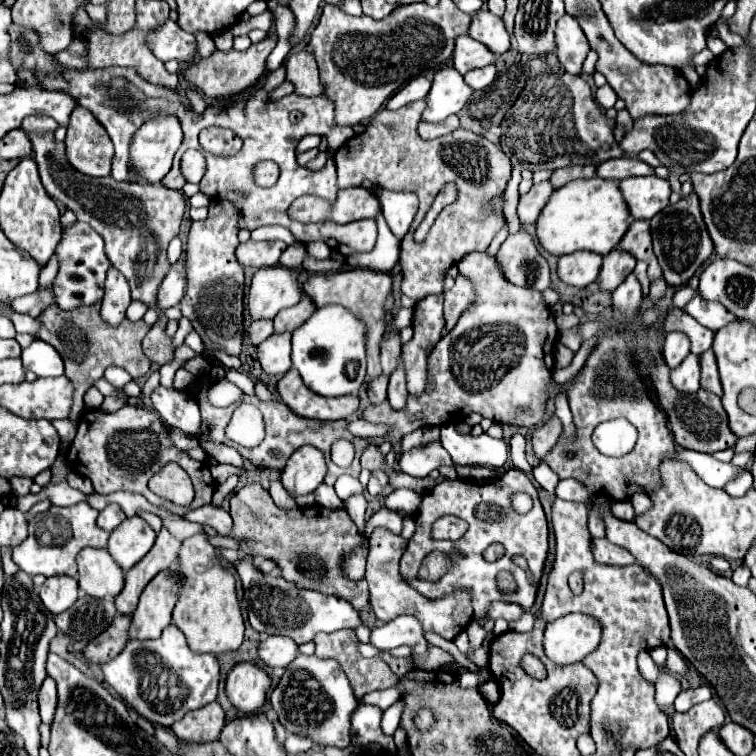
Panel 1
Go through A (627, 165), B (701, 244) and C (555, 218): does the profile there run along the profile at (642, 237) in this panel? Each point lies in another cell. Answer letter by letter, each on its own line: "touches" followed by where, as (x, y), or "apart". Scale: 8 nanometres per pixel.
A: apart
B: touches (653, 250)
C: touches (624, 233)

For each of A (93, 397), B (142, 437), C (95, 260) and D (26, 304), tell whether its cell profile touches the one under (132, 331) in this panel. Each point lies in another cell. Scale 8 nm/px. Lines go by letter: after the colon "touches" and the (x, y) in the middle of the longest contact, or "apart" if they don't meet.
A: touches (84, 395)
B: touches (79, 414)
C: touches (75, 308)
D: touches (45, 309)

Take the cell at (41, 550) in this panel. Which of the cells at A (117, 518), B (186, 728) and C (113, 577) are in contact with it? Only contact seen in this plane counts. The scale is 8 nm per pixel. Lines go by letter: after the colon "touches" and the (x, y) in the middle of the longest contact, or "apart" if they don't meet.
A: touches (99, 526)
B: apart
C: touches (80, 551)

